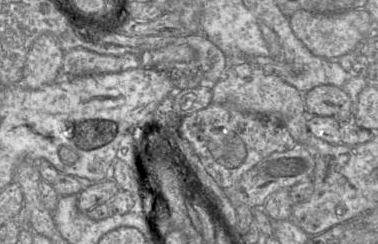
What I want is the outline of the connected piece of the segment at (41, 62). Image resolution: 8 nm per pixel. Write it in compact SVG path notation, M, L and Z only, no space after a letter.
M39 36L27 53L22 85L39 89L58 80L63 56L64 51L52 36Z

